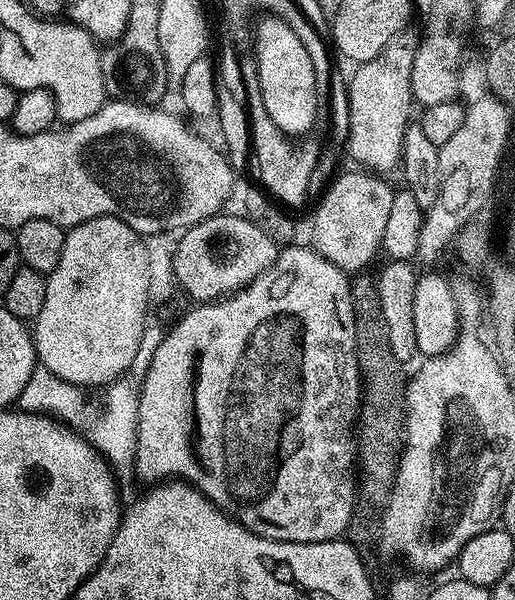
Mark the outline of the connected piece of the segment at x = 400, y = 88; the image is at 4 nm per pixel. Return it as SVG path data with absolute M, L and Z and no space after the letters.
M413 30L400 32L375 58L371 58L366 64L356 65L357 73L348 77L348 93L350 106L350 134L347 143L347 156L354 160L354 165L368 170L373 174L389 174L402 163L402 144L406 125L410 123L409 111L415 108L413 91L411 90L411 66L415 66L415 54L417 53L418 33Z

